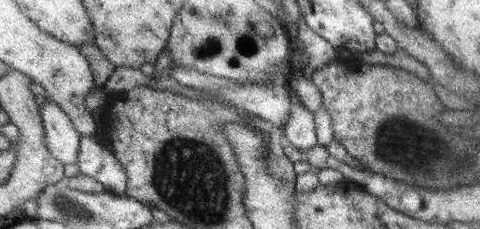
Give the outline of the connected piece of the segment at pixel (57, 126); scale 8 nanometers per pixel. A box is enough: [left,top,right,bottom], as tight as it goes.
[38,95,80,166]

